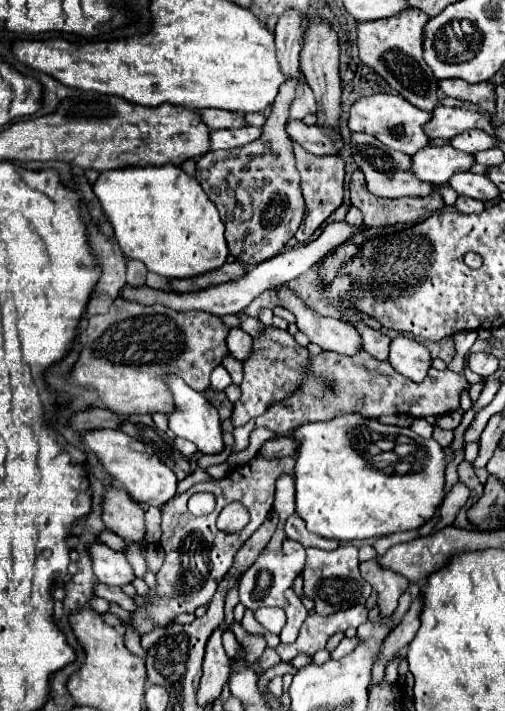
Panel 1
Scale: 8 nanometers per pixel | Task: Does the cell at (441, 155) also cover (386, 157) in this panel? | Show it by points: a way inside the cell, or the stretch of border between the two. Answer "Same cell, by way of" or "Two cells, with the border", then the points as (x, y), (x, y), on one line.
Two cells, with the border (412, 155), (413, 173), (418, 178), (420, 178), (421, 181), (433, 182), (437, 185), (444, 185), (448, 183)

